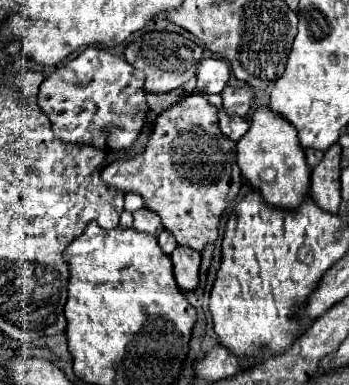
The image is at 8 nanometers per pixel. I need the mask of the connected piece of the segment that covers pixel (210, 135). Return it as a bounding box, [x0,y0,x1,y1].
[103,95,241,251]

